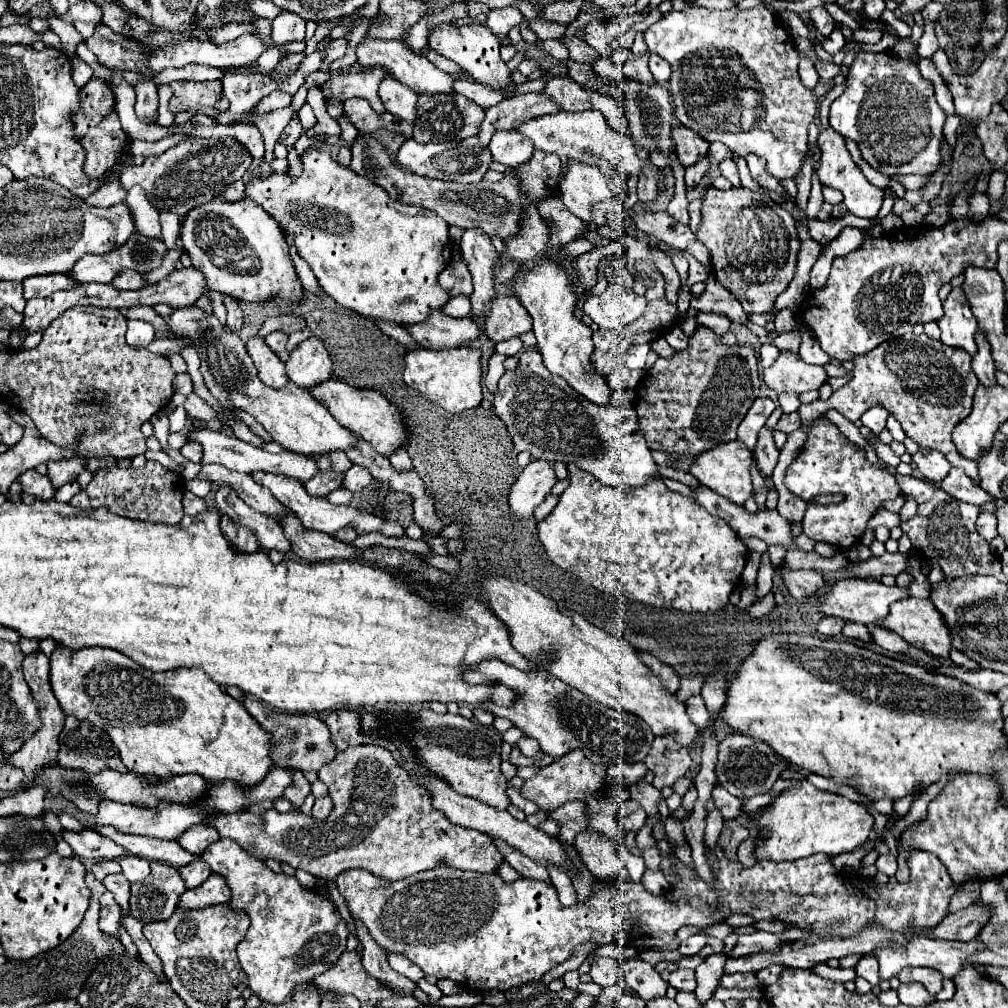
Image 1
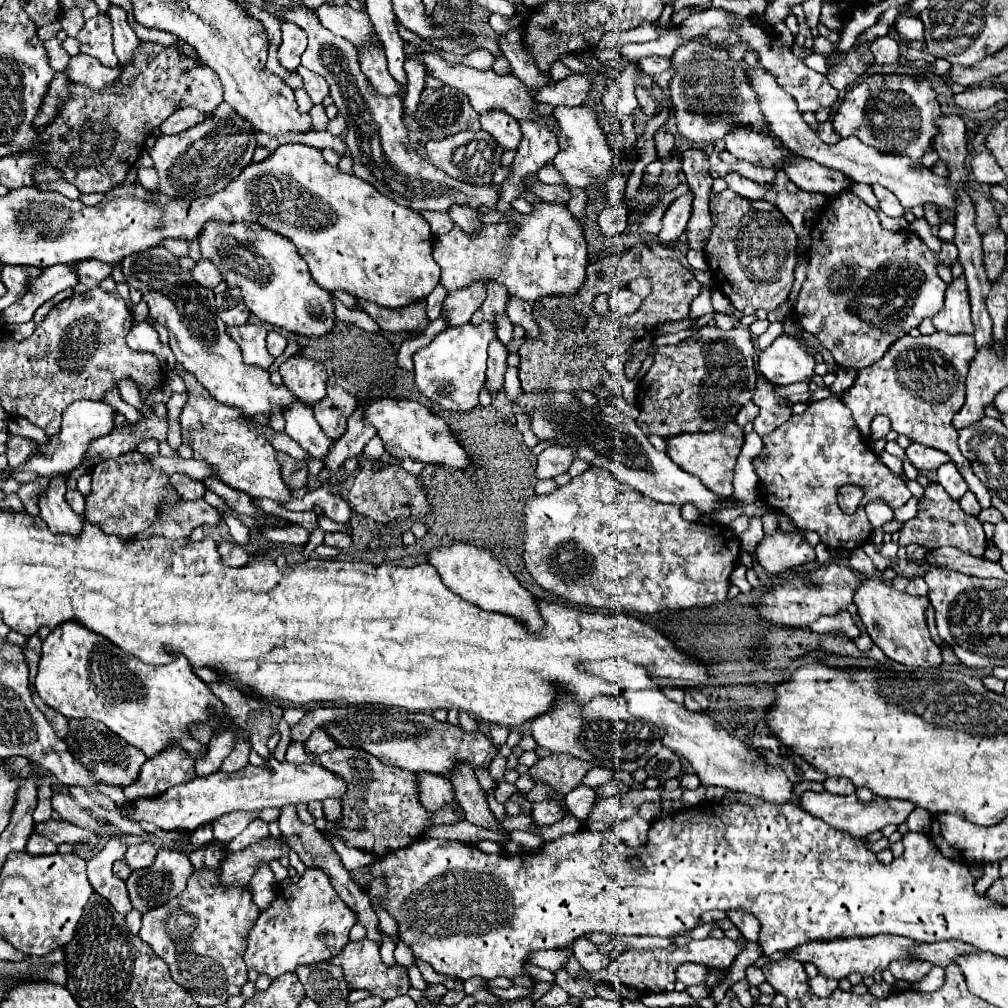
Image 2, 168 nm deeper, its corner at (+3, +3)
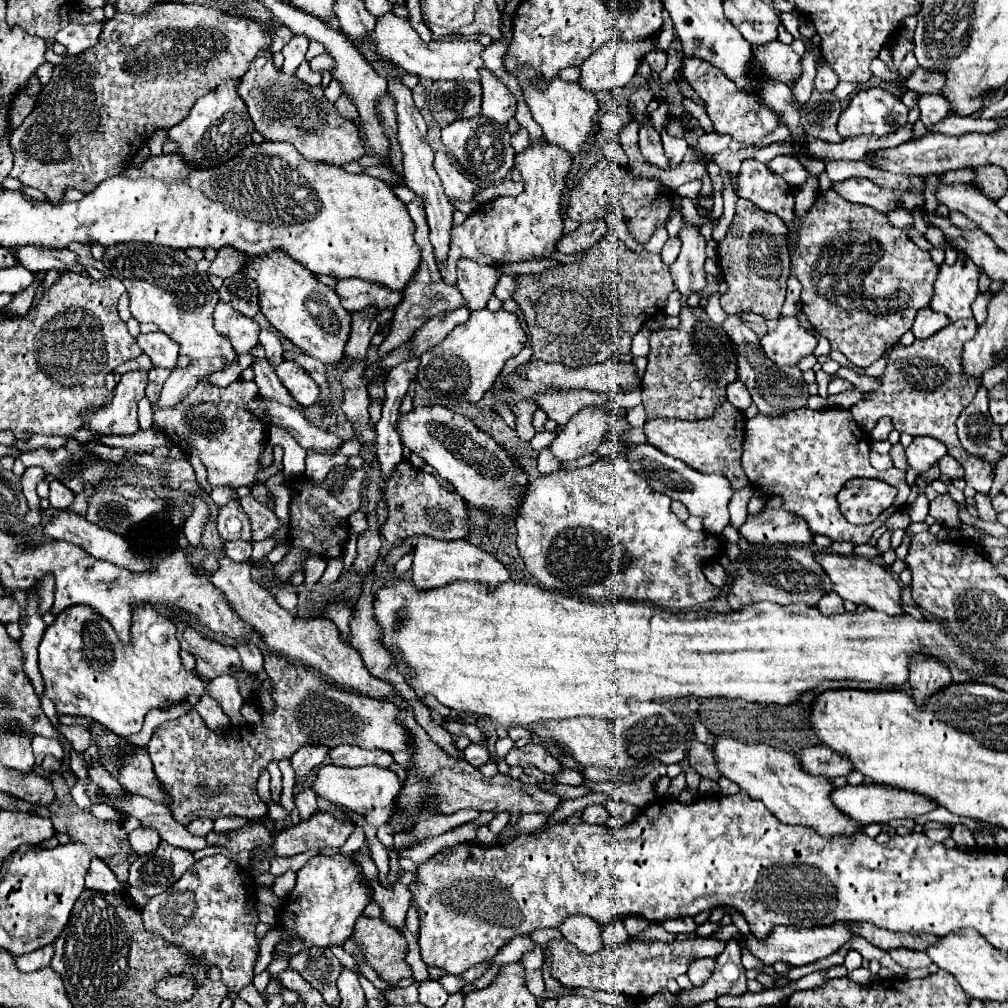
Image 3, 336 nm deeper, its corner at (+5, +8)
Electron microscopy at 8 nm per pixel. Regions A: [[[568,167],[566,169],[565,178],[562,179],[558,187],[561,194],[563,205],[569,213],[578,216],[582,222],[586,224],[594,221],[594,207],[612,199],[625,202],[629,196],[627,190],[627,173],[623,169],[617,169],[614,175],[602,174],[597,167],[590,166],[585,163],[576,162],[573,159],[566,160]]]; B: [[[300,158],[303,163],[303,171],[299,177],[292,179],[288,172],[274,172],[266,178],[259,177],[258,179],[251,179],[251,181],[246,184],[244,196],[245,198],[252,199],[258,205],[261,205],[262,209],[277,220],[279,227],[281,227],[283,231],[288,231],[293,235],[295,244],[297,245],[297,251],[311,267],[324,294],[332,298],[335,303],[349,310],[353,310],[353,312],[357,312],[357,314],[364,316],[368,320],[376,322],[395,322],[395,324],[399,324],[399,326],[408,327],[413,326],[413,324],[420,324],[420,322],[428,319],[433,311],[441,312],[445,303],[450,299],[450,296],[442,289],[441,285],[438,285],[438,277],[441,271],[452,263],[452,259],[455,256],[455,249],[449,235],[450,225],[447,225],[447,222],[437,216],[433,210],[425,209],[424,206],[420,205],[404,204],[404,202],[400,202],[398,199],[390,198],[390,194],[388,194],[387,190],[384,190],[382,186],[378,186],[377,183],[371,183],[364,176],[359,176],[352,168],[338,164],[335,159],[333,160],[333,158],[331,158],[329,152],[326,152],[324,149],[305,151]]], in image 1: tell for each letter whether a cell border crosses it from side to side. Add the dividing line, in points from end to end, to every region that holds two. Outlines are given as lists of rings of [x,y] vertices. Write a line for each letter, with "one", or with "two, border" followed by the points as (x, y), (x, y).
A: one
B: one

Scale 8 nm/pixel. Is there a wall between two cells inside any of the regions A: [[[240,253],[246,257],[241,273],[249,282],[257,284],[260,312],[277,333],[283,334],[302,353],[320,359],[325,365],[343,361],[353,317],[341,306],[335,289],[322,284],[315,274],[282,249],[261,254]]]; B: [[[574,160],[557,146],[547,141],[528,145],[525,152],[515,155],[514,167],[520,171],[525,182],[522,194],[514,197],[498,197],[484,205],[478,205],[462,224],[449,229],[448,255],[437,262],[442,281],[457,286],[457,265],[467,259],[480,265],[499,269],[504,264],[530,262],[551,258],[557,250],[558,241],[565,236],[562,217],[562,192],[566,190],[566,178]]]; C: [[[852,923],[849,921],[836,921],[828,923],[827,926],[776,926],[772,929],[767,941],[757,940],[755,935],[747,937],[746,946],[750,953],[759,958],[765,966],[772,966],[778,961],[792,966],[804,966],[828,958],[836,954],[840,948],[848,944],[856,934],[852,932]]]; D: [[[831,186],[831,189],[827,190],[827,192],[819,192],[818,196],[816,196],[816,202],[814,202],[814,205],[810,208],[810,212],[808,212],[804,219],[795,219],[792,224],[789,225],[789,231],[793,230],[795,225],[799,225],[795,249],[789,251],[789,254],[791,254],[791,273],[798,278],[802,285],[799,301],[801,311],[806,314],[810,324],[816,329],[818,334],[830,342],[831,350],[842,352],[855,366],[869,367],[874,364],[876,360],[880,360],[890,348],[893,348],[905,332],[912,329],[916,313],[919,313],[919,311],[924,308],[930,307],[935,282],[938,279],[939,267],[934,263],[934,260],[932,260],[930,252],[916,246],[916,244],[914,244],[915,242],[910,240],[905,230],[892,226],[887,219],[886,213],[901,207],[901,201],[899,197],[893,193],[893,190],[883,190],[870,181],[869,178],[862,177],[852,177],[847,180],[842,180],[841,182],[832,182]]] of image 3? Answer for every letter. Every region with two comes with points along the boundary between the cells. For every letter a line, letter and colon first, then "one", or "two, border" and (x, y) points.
A: one
B: one
C: one
D: two, border (831, 190), (849, 201), (865, 203), (885, 214)

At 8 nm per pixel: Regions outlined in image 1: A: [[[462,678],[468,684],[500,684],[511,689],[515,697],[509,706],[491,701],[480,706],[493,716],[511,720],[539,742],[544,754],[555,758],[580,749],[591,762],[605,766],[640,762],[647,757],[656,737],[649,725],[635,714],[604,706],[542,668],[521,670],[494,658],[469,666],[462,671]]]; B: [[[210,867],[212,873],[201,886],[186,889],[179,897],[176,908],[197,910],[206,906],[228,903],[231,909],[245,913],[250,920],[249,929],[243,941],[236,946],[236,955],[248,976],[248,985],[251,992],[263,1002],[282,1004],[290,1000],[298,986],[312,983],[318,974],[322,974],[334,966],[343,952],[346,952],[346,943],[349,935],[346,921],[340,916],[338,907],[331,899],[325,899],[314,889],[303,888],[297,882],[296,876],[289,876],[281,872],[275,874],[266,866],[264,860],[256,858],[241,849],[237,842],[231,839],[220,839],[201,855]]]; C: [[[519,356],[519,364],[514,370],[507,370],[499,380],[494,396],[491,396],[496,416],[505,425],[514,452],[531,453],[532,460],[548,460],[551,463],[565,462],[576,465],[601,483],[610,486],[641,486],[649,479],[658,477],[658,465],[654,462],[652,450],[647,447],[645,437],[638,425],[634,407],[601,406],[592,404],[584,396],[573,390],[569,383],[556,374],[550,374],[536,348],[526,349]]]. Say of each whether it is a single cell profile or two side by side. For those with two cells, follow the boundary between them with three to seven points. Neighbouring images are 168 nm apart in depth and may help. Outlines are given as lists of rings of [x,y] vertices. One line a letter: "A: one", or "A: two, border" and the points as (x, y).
A: one
B: two, border (212, 873), (218, 873), (224, 880), (230, 892), (228, 903)
C: one

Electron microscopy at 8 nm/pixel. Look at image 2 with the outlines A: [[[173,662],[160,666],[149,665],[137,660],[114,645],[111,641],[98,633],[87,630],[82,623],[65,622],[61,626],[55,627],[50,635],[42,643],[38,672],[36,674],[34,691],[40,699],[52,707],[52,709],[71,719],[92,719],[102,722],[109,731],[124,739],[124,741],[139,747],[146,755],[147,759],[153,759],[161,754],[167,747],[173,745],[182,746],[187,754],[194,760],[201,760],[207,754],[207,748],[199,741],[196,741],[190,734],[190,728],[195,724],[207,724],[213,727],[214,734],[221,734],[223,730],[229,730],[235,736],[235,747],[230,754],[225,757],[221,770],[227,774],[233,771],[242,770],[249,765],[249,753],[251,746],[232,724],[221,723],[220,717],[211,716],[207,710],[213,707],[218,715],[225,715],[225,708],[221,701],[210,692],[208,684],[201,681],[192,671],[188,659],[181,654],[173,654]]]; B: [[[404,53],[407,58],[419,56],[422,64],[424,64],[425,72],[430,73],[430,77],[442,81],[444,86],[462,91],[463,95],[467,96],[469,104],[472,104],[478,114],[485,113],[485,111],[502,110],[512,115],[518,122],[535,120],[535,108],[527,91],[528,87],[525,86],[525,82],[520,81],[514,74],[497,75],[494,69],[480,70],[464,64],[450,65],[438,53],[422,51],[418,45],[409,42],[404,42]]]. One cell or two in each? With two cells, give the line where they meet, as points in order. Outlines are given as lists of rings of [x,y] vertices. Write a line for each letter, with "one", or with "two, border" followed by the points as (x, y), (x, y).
A: one
B: one

